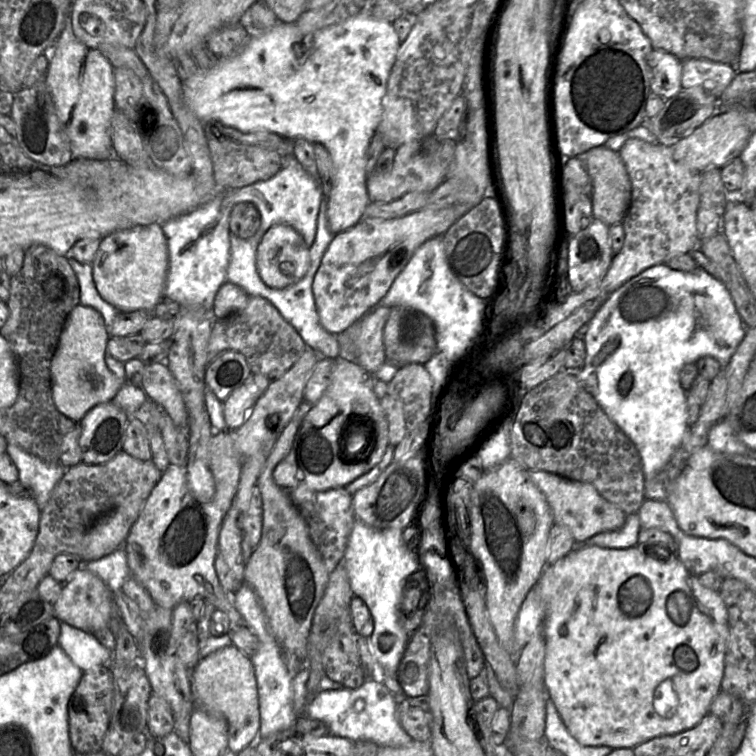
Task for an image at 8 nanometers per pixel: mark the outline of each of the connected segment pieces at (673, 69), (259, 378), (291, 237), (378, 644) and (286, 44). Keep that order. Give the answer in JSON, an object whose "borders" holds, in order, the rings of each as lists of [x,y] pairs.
{"borders":[[[[653,49],[647,63],[652,72],[651,92],[667,100],[683,89],[681,60],[664,50]]],[[[252,372],[246,382],[230,394],[223,403],[223,414],[228,429],[237,429],[245,423],[270,383],[268,377]]],[[[288,224],[272,226],[257,247],[256,266],[263,282],[271,288],[286,288],[305,276],[310,266],[310,248],[302,236]]],[[[356,520],[350,533],[342,562],[347,570],[350,586],[354,595],[359,596],[368,606],[374,620],[374,630],[368,638],[371,655],[379,670],[379,677],[385,675],[396,675],[399,663],[403,657],[410,635],[401,626],[398,614],[398,606],[402,598],[406,579],[421,567],[417,550],[409,550],[404,546],[402,529],[390,528],[376,530],[360,520]]],[[[367,10],[313,34],[303,34],[295,22],[279,21],[264,32],[250,34],[239,52],[218,59],[213,68],[200,69],[182,82],[183,96],[202,122],[216,120],[242,132],[266,130],[288,139],[304,138],[322,144],[333,163],[327,223],[332,233],[339,234],[362,219],[370,202],[366,188],[367,150],[382,118],[387,82],[400,44],[392,23],[372,17]]]]}

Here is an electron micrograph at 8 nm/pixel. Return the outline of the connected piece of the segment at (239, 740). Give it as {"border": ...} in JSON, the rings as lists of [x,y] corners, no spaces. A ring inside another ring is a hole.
{"border":[[[233,644],[197,663],[191,673],[191,690],[198,708],[222,714],[229,727],[228,750],[238,753],[258,738],[260,712],[257,682],[251,657]]]}

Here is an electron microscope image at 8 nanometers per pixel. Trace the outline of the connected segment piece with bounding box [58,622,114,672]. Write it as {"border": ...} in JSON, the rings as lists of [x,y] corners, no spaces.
{"border":[[[61,622],[58,646],[83,672],[108,664],[113,659],[114,652],[104,647],[93,634],[77,629],[67,622]]]}

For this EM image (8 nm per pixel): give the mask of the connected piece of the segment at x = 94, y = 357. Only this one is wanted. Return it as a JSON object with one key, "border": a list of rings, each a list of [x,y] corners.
{"border":[[[78,304],[70,312],[52,358],[51,381],[53,399],[58,410],[77,423],[96,405],[112,401],[120,388],[127,382],[116,377],[107,367],[105,356],[108,341],[109,333],[100,312],[83,304]]]}

